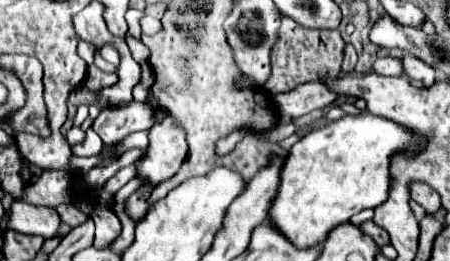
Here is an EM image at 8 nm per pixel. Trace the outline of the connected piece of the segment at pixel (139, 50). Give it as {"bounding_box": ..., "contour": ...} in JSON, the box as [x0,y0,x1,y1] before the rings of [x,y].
{"bounding_box":[126,35,150,67],"contour":[[[126,35],[126,43],[128,43],[130,51],[132,51],[132,57],[134,57],[142,67],[146,67],[146,65],[148,65],[148,57],[150,57],[148,47],[146,47],[146,45],[142,45],[142,41],[132,39],[132,37],[128,37],[128,35]]]}

